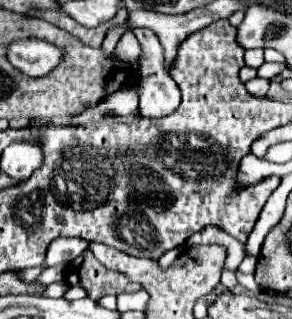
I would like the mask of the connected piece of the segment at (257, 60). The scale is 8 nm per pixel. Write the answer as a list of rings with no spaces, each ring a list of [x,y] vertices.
[[[246,50],[246,64],[252,68],[260,68],[264,64],[264,50]]]

